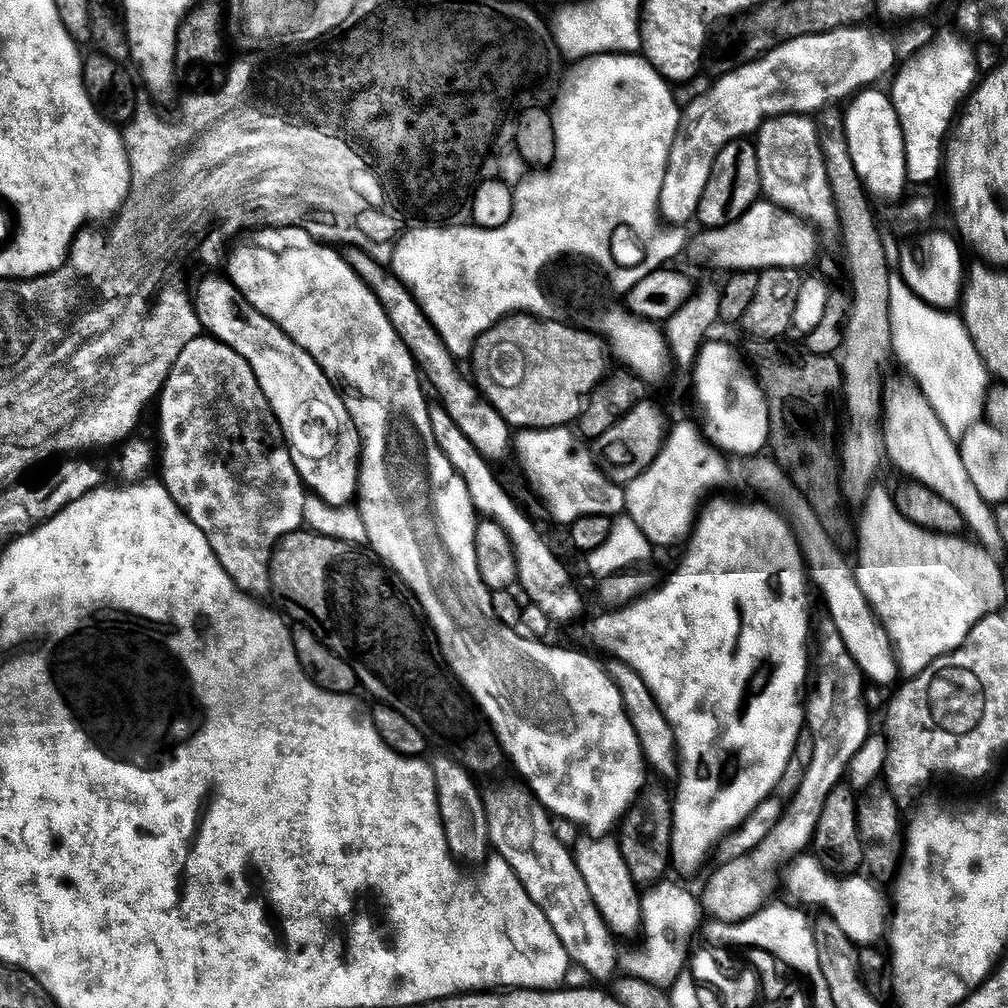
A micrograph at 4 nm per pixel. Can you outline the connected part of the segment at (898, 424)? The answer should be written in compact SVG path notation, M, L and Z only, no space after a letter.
M910 389L910 392L904 392L887 399L885 403L884 426L884 447L885 455L891 462L906 475L912 477L915 483L923 484L924 487L934 490L936 494L950 502L952 506L957 507L958 512L962 514L967 529L974 532L973 537L987 549L993 549L993 544L998 540L1000 526L993 514L993 507L984 501L981 494L976 490L971 477L963 464L961 449L957 441L953 440L951 431L942 426L936 411L928 404L927 397L917 389Z

